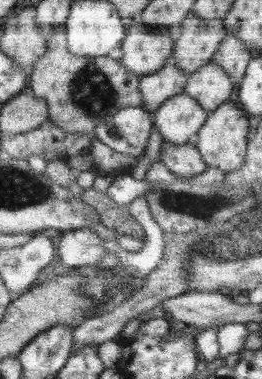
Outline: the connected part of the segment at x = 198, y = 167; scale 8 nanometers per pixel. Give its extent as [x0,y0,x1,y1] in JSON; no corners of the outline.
[160,141,207,182]

